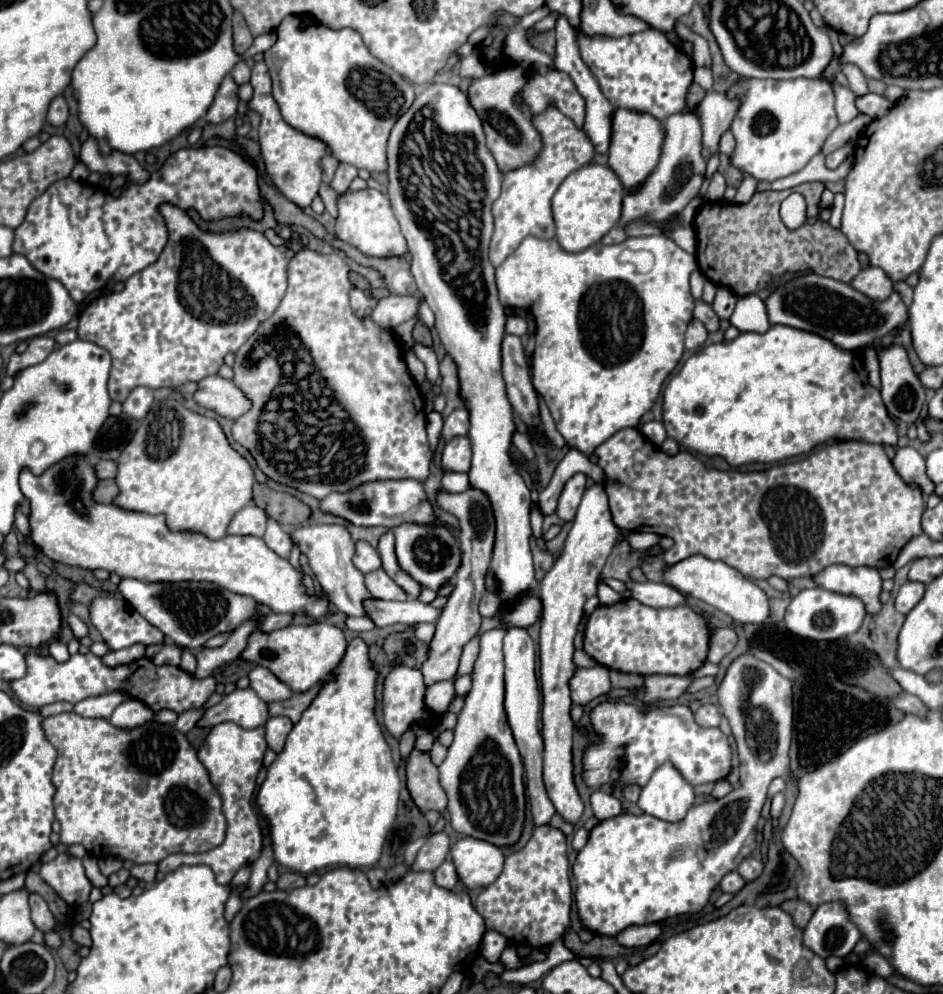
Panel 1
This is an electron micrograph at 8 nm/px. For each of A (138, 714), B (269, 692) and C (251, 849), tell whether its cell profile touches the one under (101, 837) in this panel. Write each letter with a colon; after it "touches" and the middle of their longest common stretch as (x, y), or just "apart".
A: touches (128, 728)
B: apart
C: touches (221, 811)

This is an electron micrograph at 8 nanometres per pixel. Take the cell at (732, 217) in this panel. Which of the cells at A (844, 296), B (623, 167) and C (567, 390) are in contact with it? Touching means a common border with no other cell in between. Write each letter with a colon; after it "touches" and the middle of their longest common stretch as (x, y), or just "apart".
A: touches (821, 275)
B: apart
C: touches (697, 260)

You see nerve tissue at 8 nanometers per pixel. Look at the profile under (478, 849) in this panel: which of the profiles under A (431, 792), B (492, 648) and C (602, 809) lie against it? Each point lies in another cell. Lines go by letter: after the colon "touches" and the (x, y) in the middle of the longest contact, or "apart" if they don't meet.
A: apart
B: touches (481, 839)
C: apart

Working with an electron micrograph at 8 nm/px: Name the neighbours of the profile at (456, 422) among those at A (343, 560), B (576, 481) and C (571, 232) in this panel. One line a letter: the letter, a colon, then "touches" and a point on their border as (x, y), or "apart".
A: apart
B: apart
C: apart

